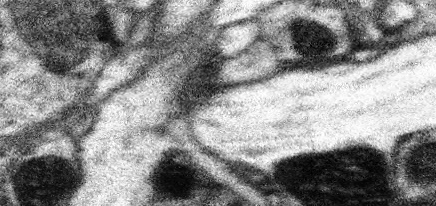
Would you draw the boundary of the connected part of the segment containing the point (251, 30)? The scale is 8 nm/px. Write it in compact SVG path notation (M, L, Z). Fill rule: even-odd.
M246 20L242 24L232 24L222 28L218 40L216 40L216 50L220 58L232 58L240 52L244 52L254 40L260 38L260 22L258 20Z

